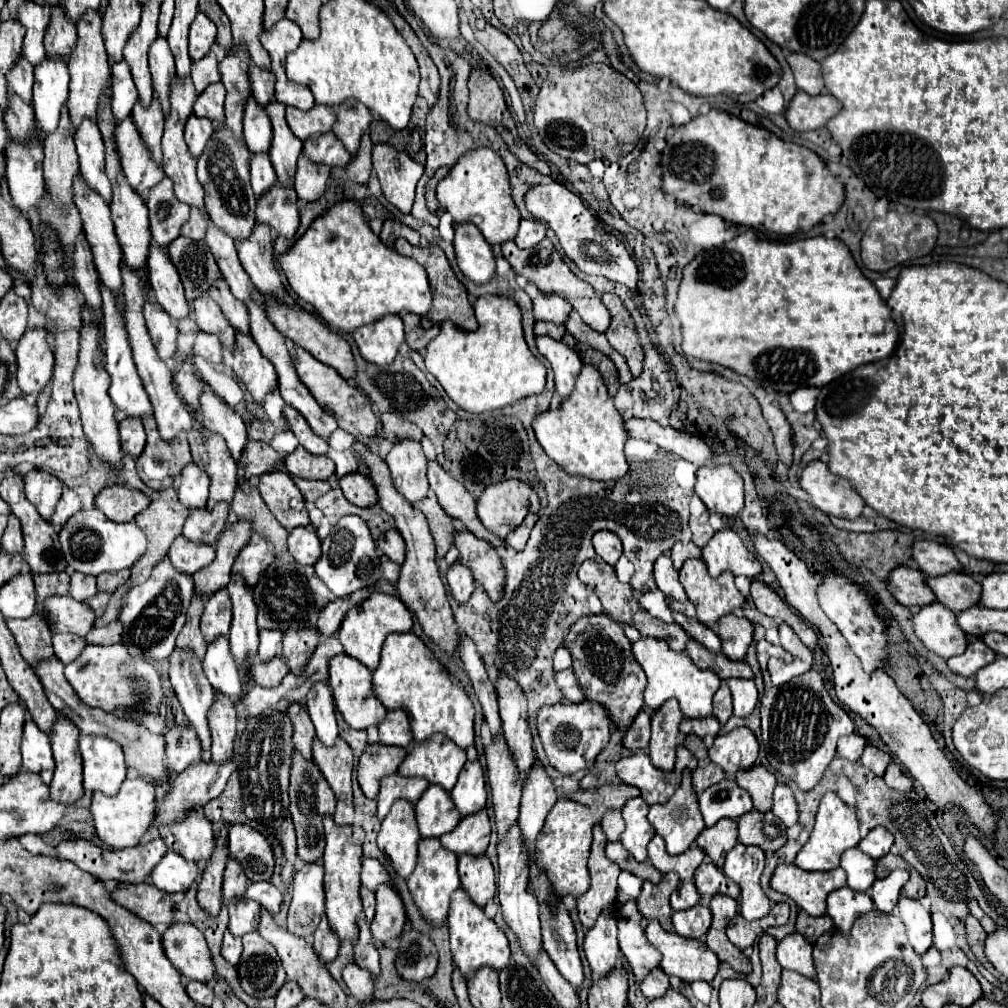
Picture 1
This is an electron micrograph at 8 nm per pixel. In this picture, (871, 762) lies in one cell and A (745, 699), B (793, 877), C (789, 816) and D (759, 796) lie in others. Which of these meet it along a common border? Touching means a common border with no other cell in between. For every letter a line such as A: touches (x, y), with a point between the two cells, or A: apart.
A: apart
B: apart
C: apart
D: apart

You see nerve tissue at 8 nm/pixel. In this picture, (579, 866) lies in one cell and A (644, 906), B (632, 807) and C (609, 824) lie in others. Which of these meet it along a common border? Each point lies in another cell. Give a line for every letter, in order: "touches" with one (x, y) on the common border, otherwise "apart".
A: apart
B: touches (628, 800)
C: touches (606, 813)

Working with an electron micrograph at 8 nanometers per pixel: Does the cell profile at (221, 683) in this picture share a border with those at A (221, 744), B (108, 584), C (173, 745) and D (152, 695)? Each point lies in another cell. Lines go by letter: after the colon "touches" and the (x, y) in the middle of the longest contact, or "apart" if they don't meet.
A: touches (225, 696)
B: apart
C: apart
D: apart

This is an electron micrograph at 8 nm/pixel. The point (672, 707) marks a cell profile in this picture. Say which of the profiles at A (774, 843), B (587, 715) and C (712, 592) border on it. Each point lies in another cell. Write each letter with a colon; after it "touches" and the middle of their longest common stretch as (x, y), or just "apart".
A: apart
B: apart
C: apart

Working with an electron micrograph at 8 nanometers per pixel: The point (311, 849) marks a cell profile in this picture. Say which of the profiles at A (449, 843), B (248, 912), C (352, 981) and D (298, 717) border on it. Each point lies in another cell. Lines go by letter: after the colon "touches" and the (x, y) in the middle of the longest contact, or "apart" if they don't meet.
A: apart
B: apart
C: apart
D: touches (302, 756)

